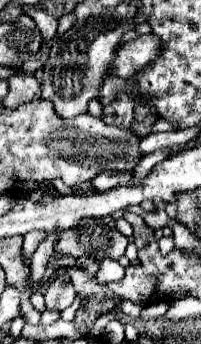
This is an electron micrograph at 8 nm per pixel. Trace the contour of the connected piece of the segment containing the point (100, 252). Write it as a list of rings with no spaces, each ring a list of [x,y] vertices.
[[[112,217],[90,219],[88,225],[78,225],[60,233],[60,241],[54,251],[68,257],[92,257],[102,261],[104,257],[118,259],[126,251],[126,237],[116,231]]]

